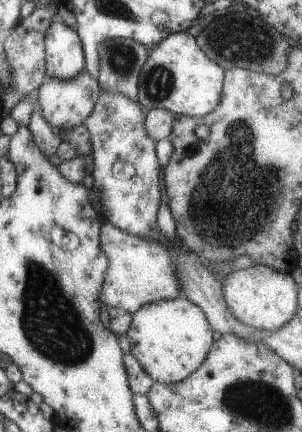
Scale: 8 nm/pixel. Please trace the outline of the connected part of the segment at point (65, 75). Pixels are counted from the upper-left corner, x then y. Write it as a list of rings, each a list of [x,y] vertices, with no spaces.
[[[58,17],[45,28],[45,75],[69,80],[84,70],[80,39],[74,28],[66,26]]]

